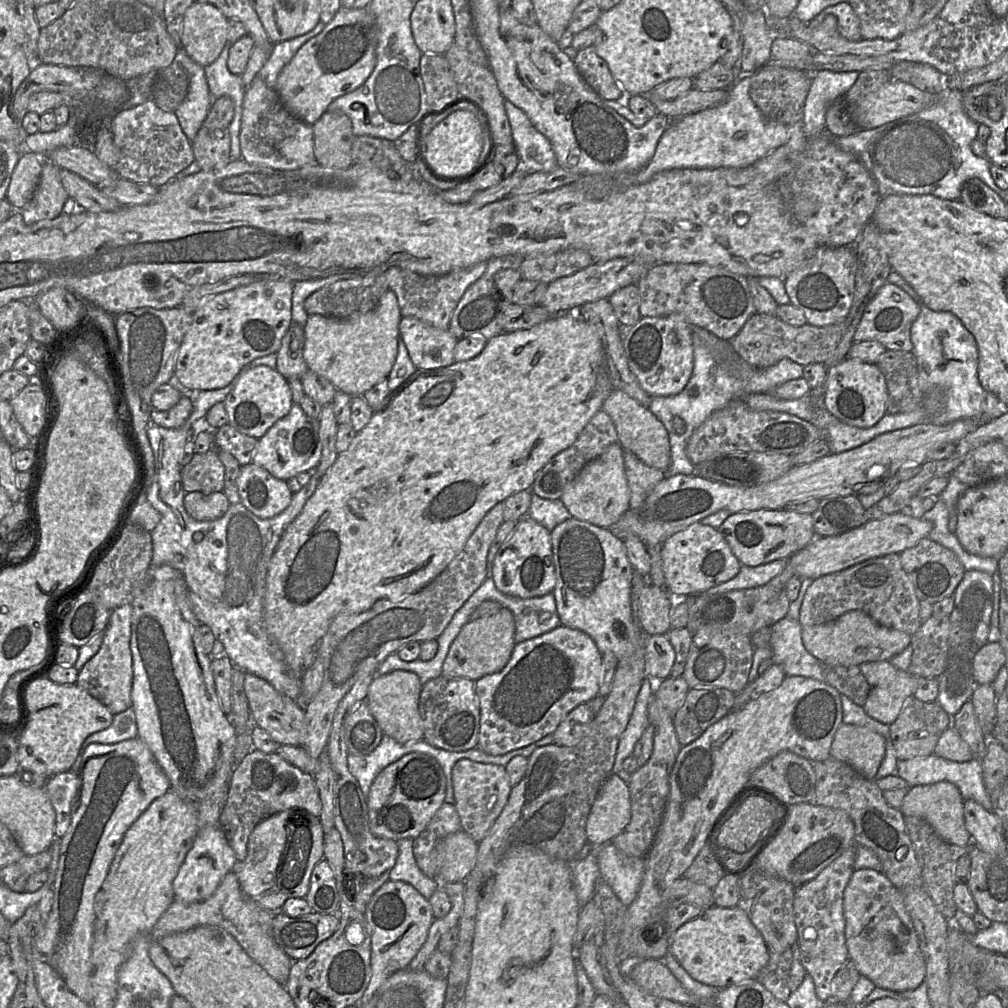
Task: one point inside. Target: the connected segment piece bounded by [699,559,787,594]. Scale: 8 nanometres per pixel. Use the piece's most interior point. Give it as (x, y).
(749, 576)

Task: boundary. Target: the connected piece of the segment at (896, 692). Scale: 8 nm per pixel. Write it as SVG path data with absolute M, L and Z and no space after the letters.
M889 660L864 662L859 667L870 686L862 706L864 711L884 724L891 724L914 695L922 677L894 667Z

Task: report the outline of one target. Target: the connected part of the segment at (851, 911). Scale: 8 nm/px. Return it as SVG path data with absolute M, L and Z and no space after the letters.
M869 868L853 871L844 890L843 912L849 959L862 976L871 980L875 987L899 992L913 990L924 981L925 958L912 919L906 910L902 891L895 887L882 871Z

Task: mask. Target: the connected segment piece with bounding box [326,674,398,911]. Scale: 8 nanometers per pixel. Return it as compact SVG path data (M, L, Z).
M376 674L361 676L340 702L326 747L331 768L334 771L334 827L339 831L344 848L343 888L346 898L359 911L365 911L373 894L389 880L389 874L398 857L395 840L372 834L369 827L368 807L357 779L348 769L345 721L353 710L366 700L369 686Z

